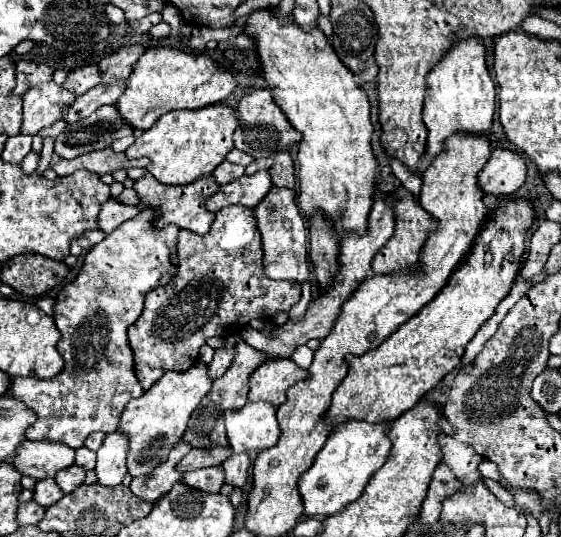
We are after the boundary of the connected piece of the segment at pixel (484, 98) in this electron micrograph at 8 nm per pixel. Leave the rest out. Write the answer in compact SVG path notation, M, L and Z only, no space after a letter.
M468 38L452 46L446 56L428 74L428 88L424 98L424 124L428 128L426 150L418 170L424 170L444 150L444 140L456 132L466 134L490 134L492 118L496 110L496 88L486 68L486 48L480 38Z

